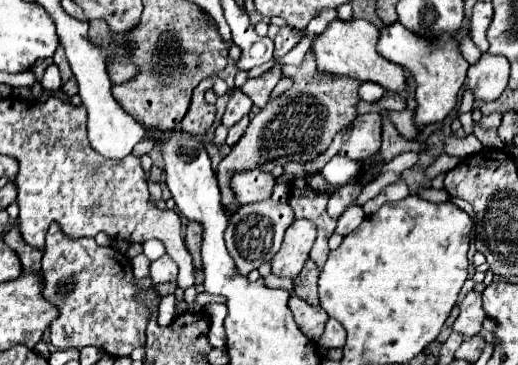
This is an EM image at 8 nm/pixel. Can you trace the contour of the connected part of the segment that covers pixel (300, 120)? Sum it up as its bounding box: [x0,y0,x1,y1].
[218,52,360,210]

